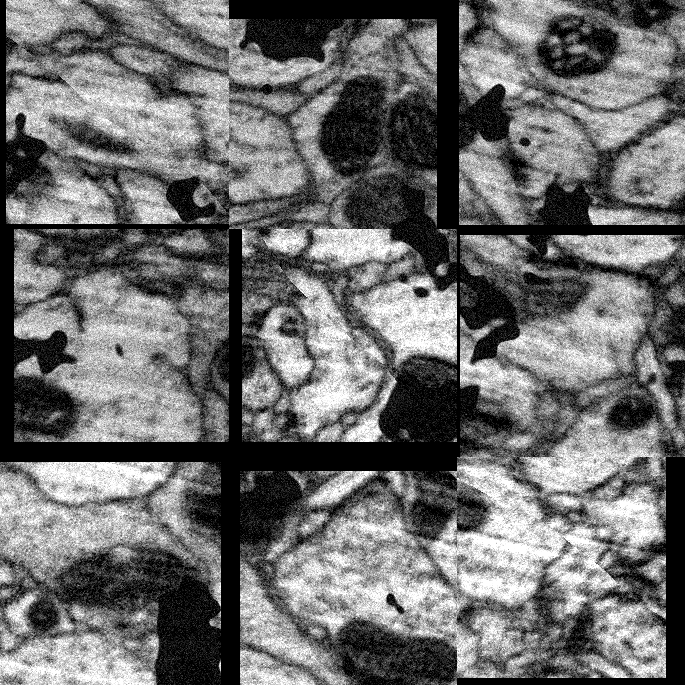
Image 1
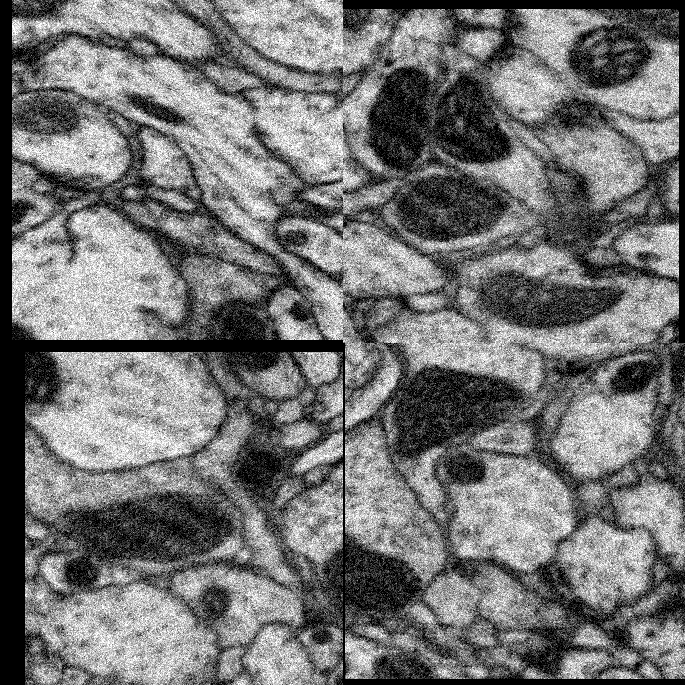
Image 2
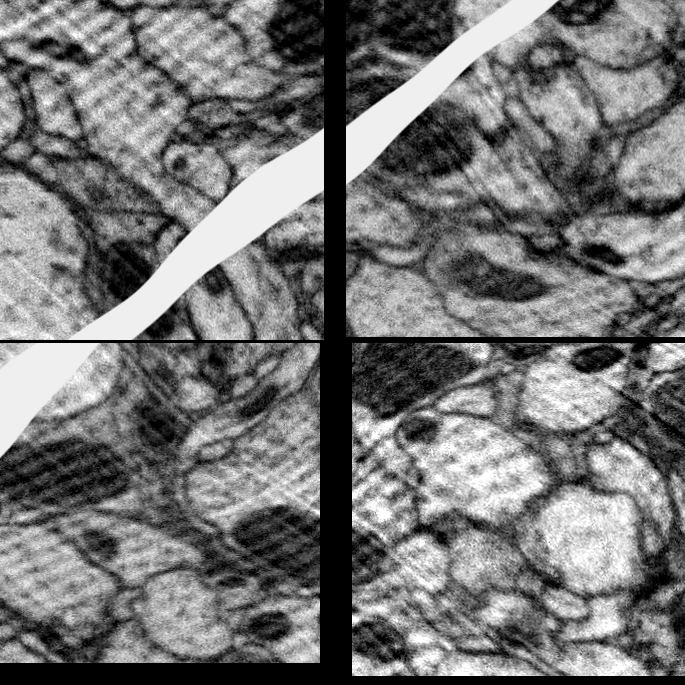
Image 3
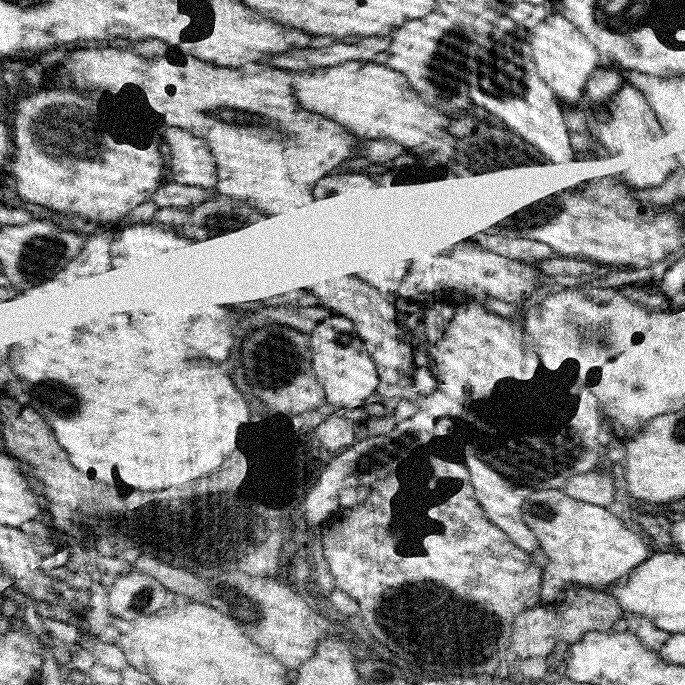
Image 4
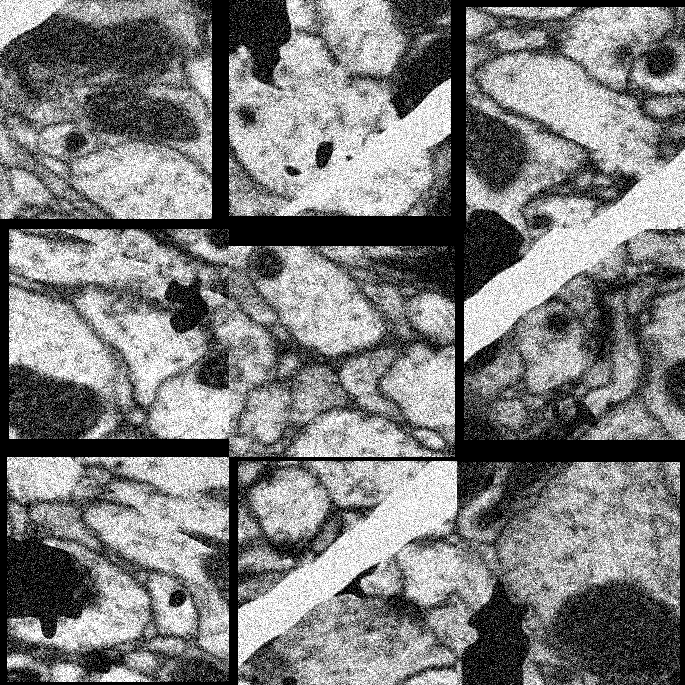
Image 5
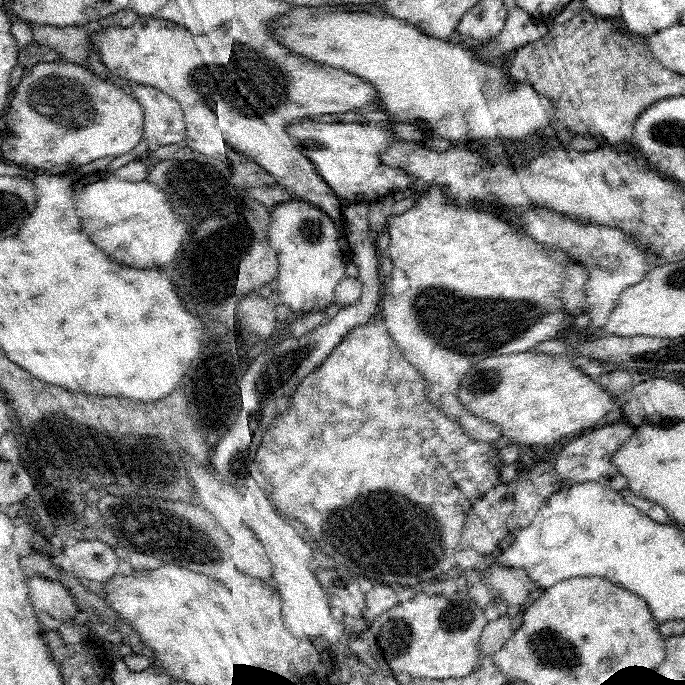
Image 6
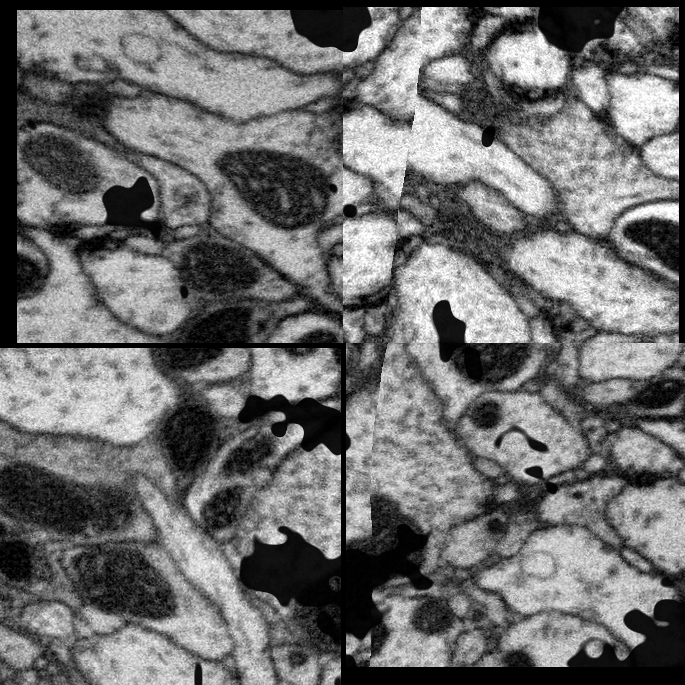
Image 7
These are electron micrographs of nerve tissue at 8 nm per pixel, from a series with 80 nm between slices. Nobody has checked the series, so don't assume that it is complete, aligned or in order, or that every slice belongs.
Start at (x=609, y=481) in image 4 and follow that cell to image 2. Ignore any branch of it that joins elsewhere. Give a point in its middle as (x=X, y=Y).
(x=511, y=438)

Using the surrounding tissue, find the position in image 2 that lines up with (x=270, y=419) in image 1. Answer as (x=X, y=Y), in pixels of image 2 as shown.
(x=294, y=408)

